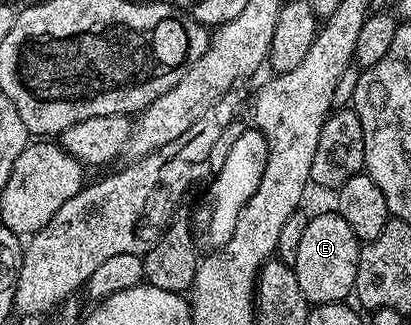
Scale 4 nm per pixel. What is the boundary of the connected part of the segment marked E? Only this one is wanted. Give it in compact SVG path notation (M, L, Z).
M334 210L323 211L320 215L312 214L305 225L305 234L301 246L297 249L297 261L294 263L297 285L301 285L301 293L305 293L308 304L342 303L355 290L357 281L357 261L361 240L355 236L353 229Z

